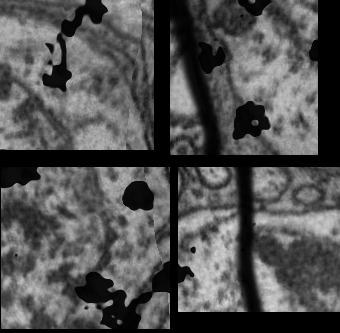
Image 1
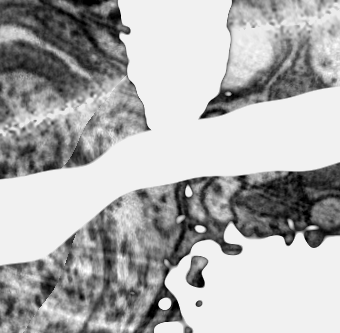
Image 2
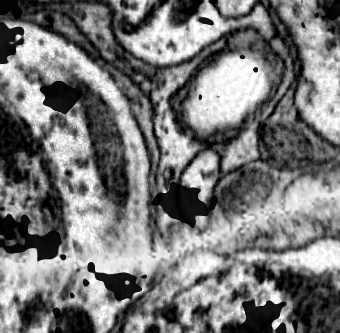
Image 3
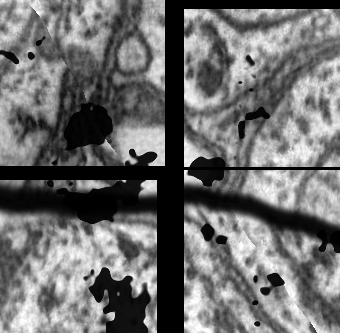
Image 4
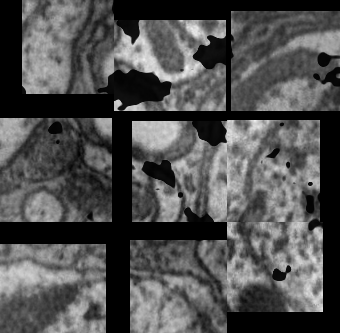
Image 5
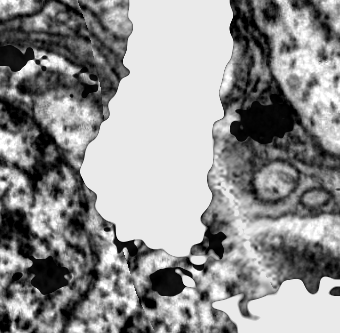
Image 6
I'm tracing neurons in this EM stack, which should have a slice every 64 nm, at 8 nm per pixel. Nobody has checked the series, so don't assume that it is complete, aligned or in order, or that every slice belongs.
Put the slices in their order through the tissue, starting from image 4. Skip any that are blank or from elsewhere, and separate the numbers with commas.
4, 1, 6, 5, 2, 3

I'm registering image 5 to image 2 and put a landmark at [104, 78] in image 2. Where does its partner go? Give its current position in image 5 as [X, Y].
[211, 95]

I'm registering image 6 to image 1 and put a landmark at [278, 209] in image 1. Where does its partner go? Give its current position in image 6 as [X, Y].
[275, 214]

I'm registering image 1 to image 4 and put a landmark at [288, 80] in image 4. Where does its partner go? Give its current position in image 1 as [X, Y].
[89, 37]

